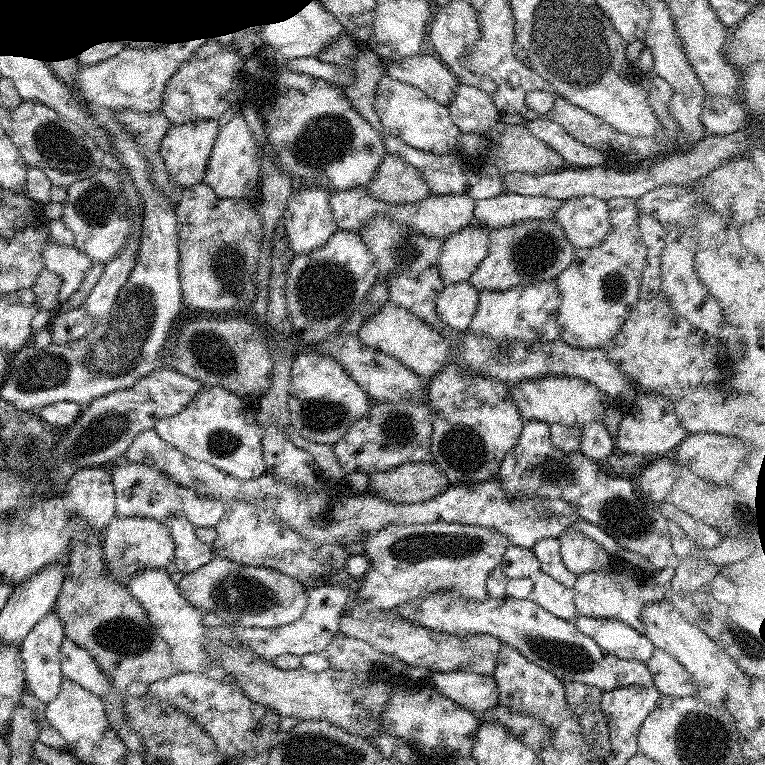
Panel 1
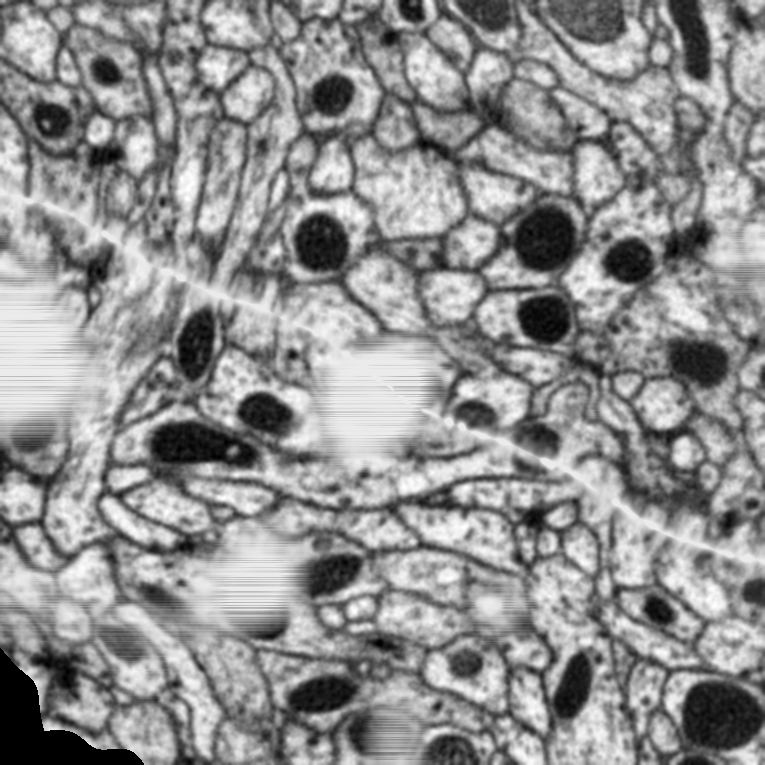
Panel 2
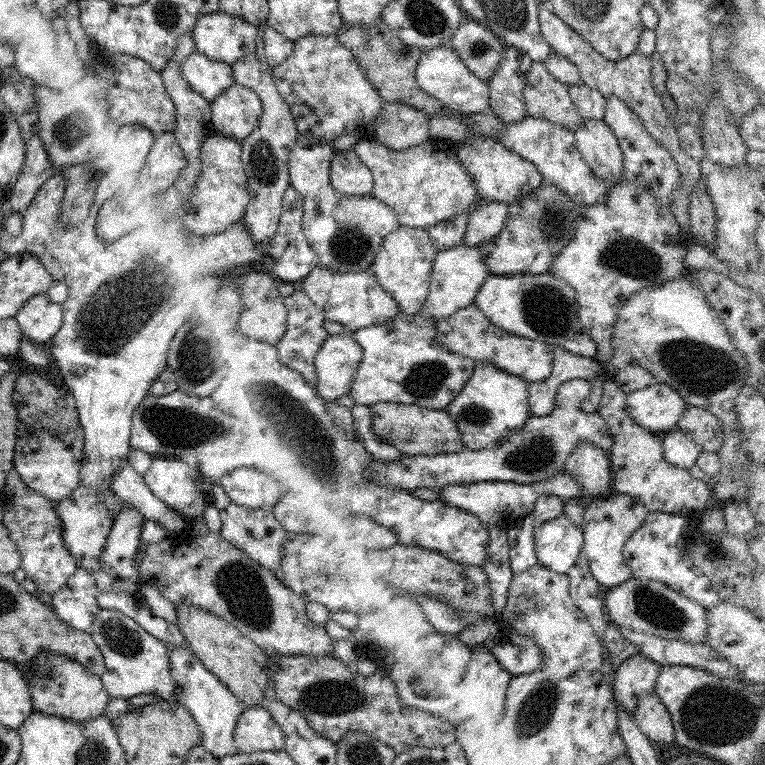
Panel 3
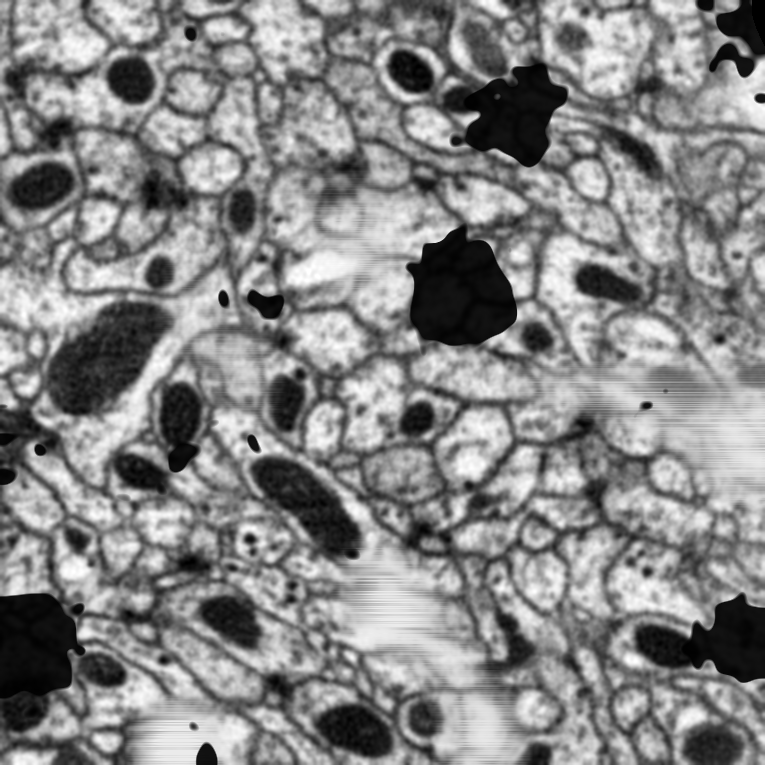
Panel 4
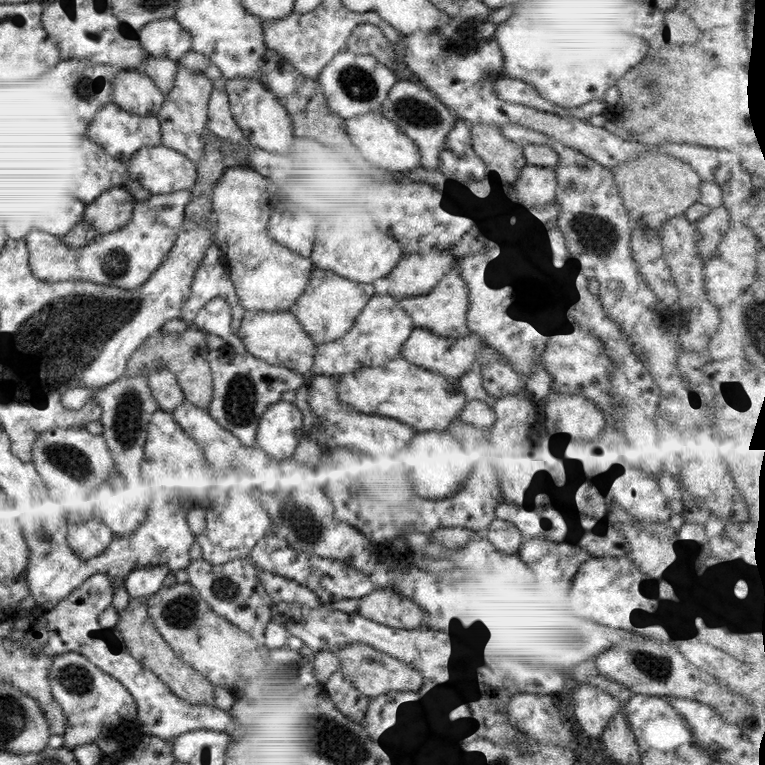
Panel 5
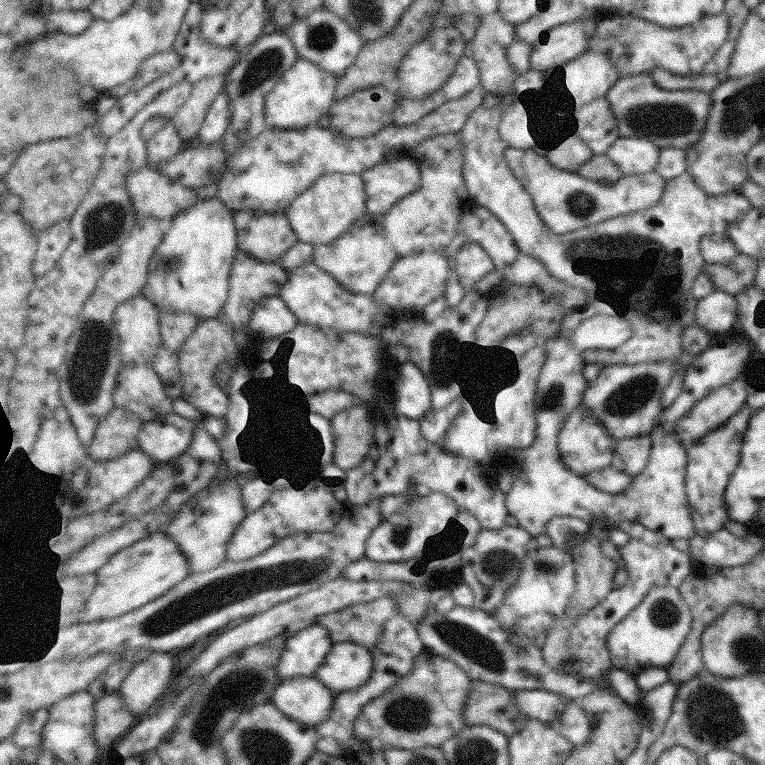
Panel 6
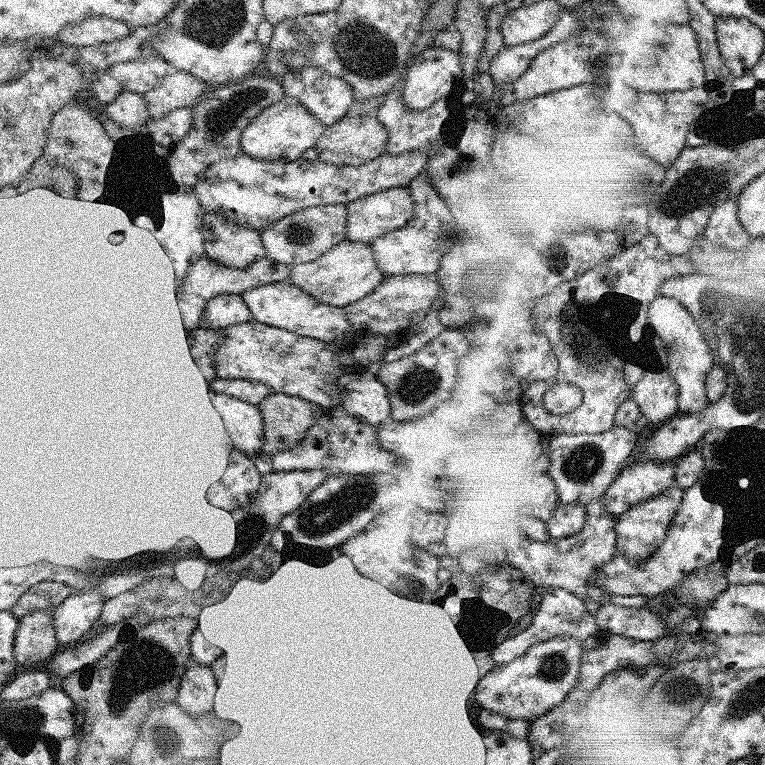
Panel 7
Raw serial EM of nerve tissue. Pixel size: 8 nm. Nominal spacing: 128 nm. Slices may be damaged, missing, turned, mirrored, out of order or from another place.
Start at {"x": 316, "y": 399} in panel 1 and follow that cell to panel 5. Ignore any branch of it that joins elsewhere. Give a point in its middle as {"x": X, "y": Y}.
{"x": 278, "y": 432}

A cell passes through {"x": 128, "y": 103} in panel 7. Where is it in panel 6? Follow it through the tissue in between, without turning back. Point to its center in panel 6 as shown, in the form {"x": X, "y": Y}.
{"x": 163, "y": 147}

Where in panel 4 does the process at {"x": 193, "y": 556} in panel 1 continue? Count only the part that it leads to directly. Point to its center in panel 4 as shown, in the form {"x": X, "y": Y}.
{"x": 273, "y": 591}

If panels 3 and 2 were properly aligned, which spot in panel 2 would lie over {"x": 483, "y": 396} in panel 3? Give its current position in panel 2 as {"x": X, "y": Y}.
{"x": 480, "y": 401}

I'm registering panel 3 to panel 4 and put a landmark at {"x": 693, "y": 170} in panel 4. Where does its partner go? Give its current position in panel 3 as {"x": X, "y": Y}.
{"x": 704, "y": 132}

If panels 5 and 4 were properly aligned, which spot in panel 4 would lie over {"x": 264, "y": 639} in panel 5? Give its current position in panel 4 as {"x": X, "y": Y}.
{"x": 310, "y": 636}

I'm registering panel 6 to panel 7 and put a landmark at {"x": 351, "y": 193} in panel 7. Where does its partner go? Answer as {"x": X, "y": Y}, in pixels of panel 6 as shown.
{"x": 366, "y": 159}

